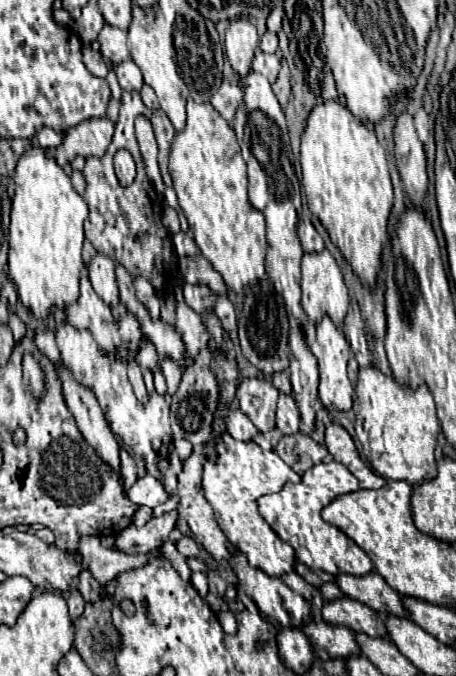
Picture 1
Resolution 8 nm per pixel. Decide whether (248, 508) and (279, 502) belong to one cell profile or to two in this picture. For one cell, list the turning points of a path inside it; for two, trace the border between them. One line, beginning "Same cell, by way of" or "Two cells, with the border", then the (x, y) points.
Two cells, with the border (297, 562), (294, 548), (283, 539), (280, 539), (264, 517), (260, 515), (258, 499), (267, 494), (279, 493), (286, 483), (300, 483), (301, 476)

